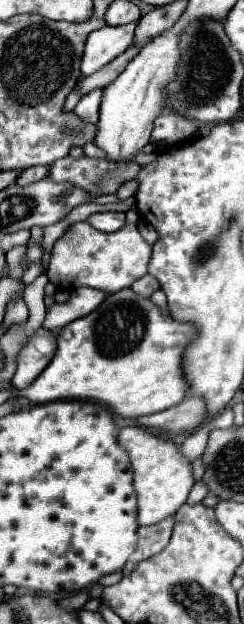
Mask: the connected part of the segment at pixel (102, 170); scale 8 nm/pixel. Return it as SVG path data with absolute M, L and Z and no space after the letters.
M63 157L49 167L49 177L59 183L71 183L91 195L115 195L125 182L135 179L141 165L99 159Z

